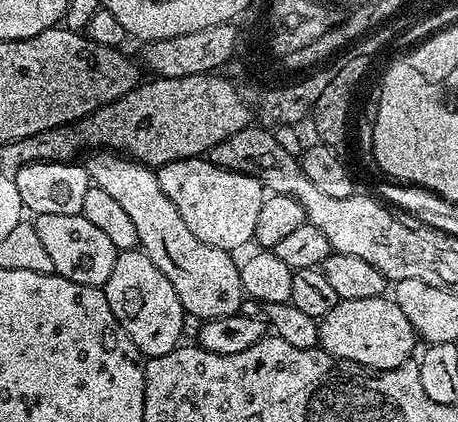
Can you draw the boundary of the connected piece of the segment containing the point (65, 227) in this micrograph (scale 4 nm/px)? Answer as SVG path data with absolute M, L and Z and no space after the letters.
M81 214L75 216L36 215L35 225L39 232L39 241L43 249L51 256L53 273L71 280L75 284L87 284L98 288L104 287L111 268L115 268L118 251L115 244L101 229L95 228L91 220Z

